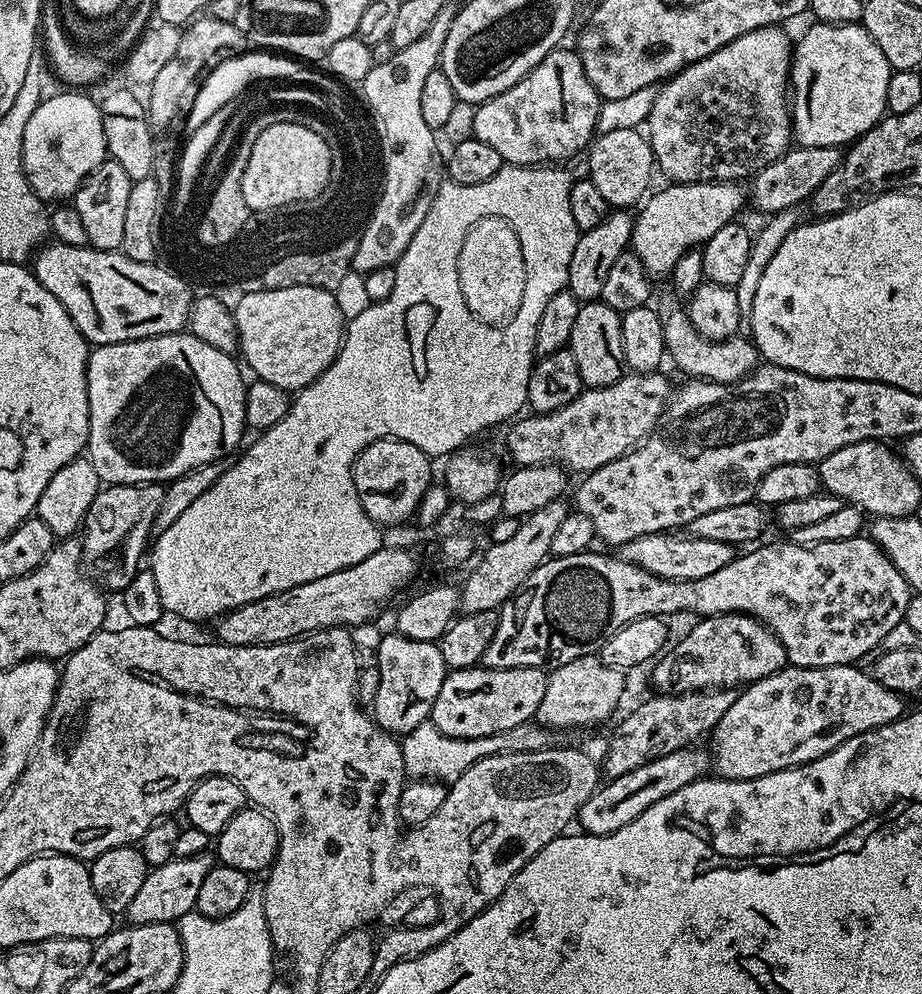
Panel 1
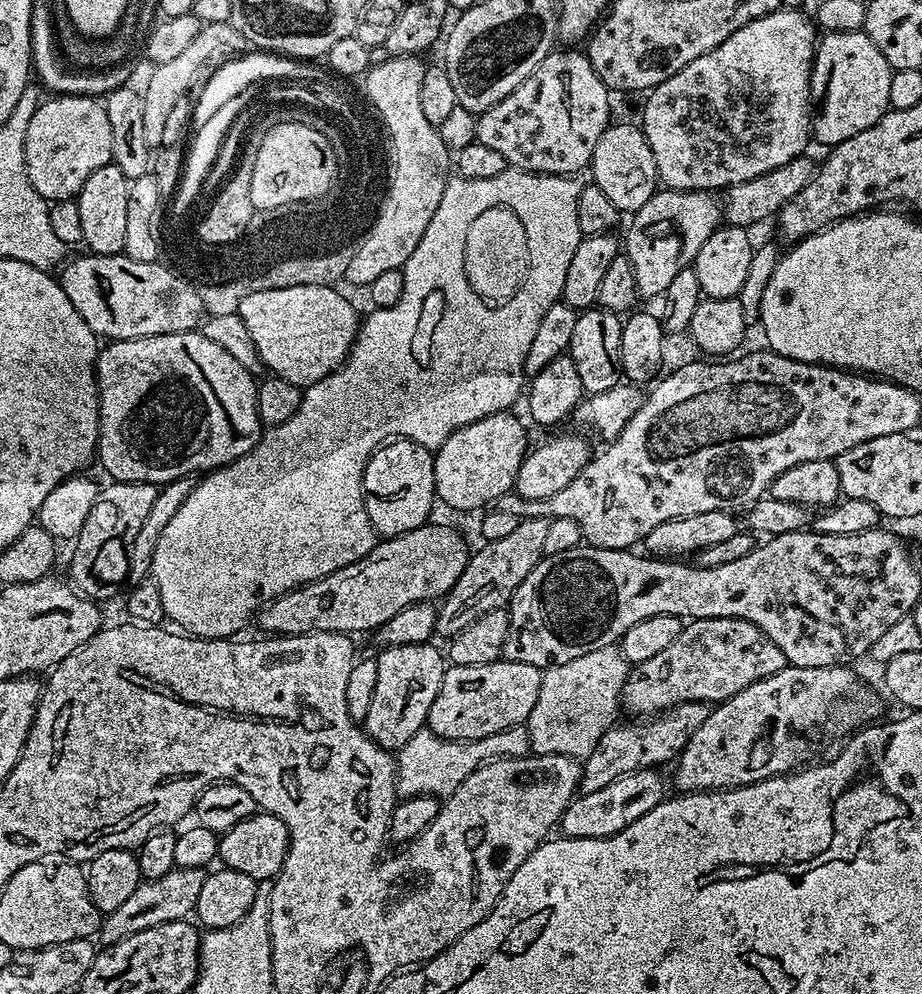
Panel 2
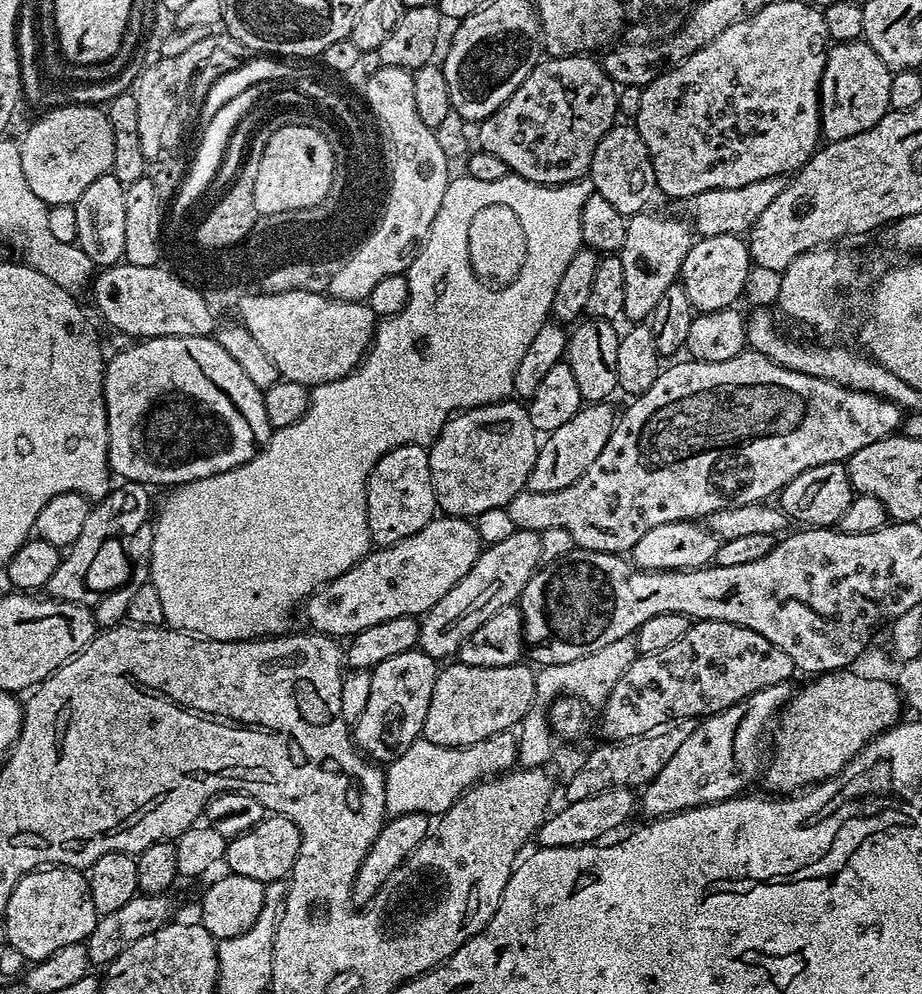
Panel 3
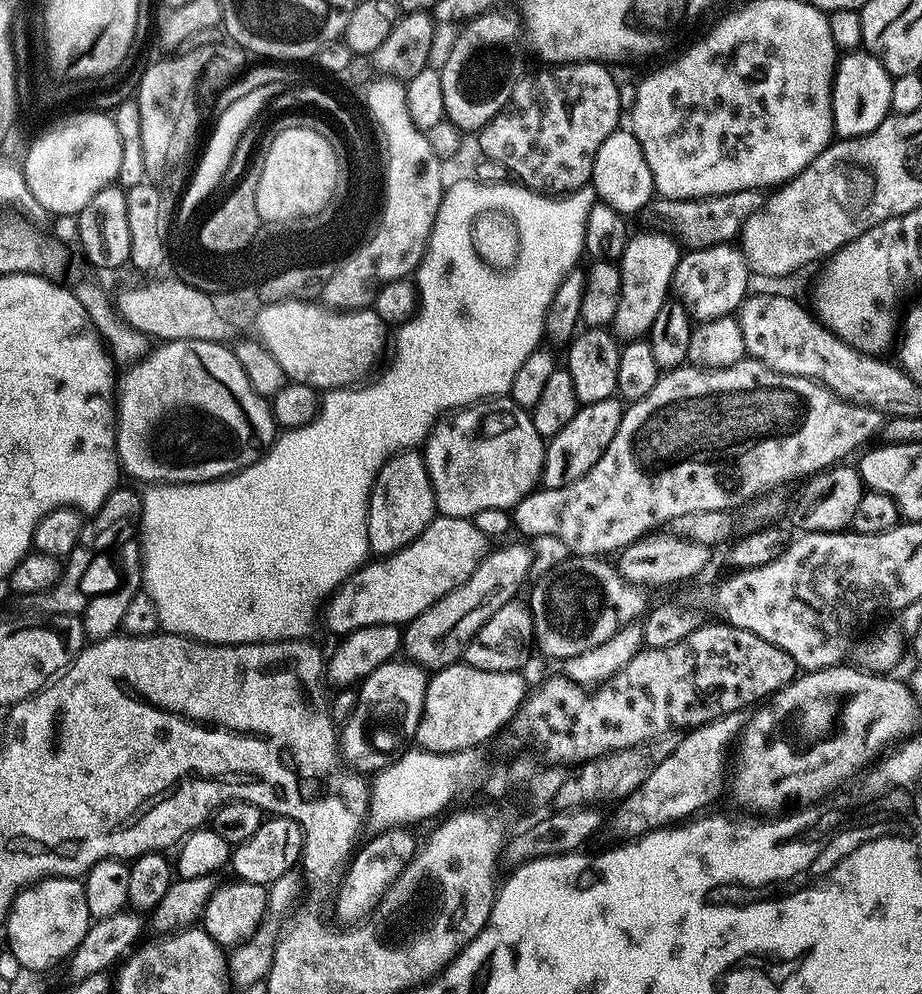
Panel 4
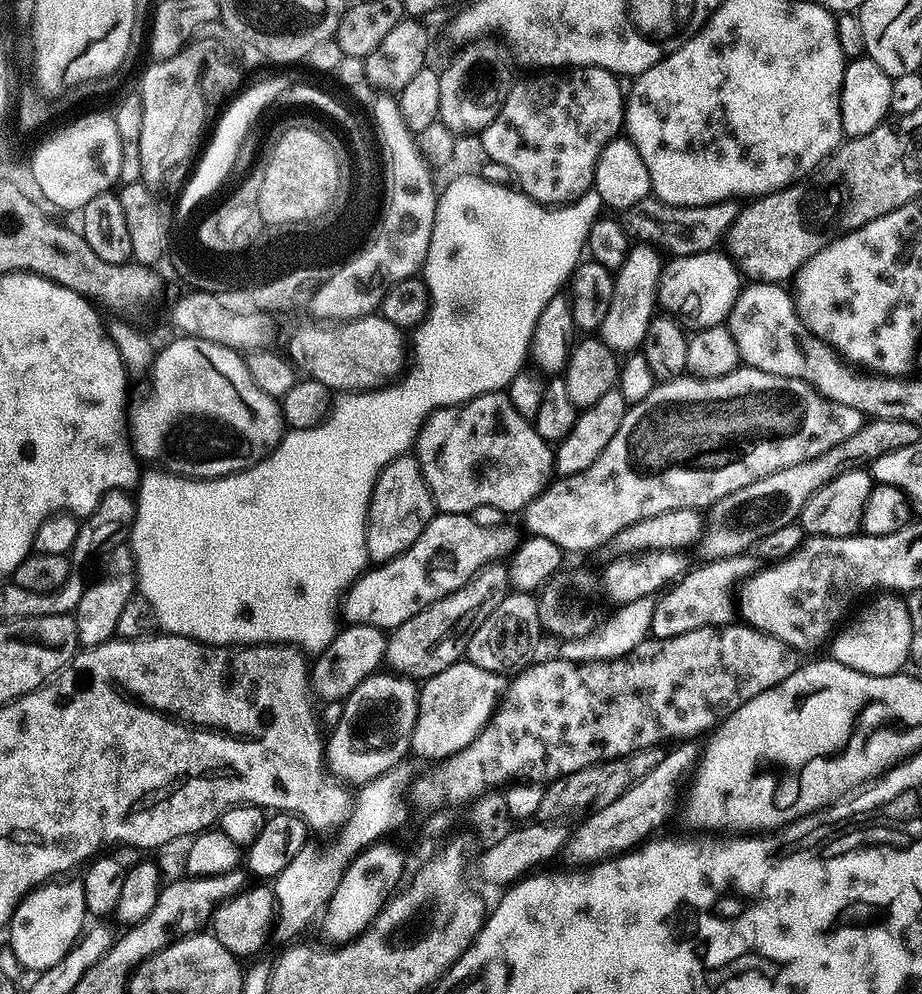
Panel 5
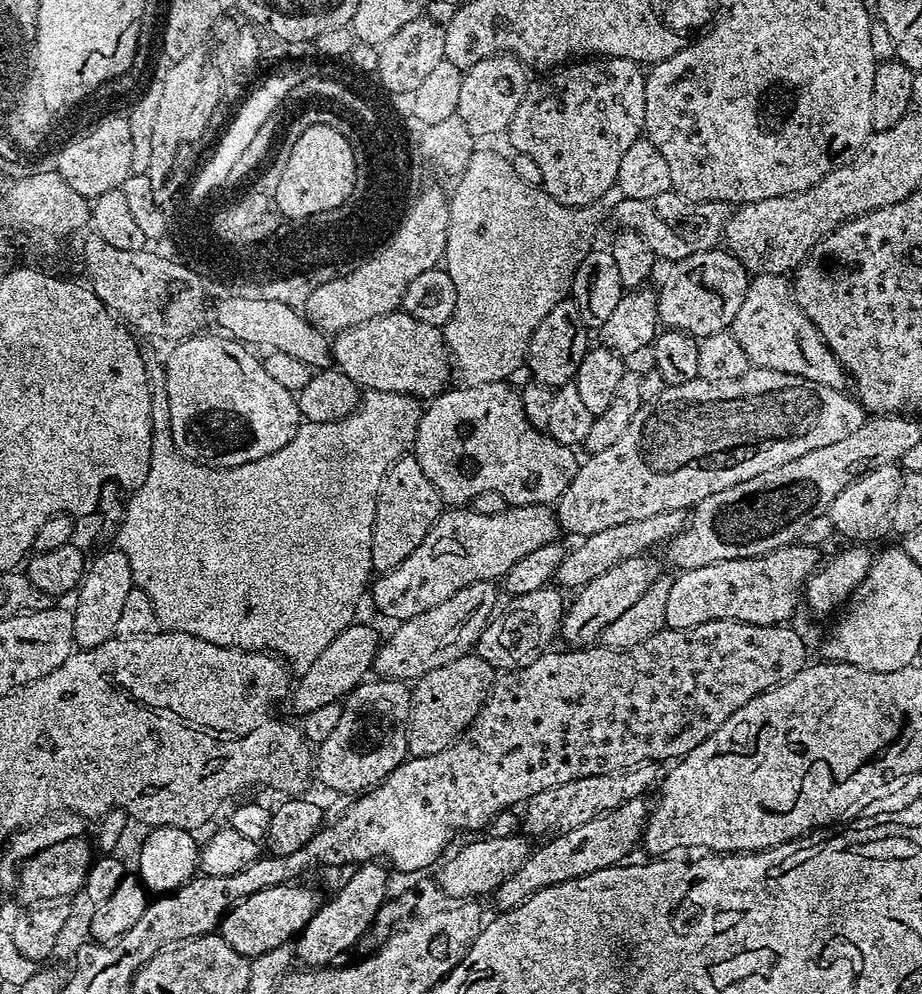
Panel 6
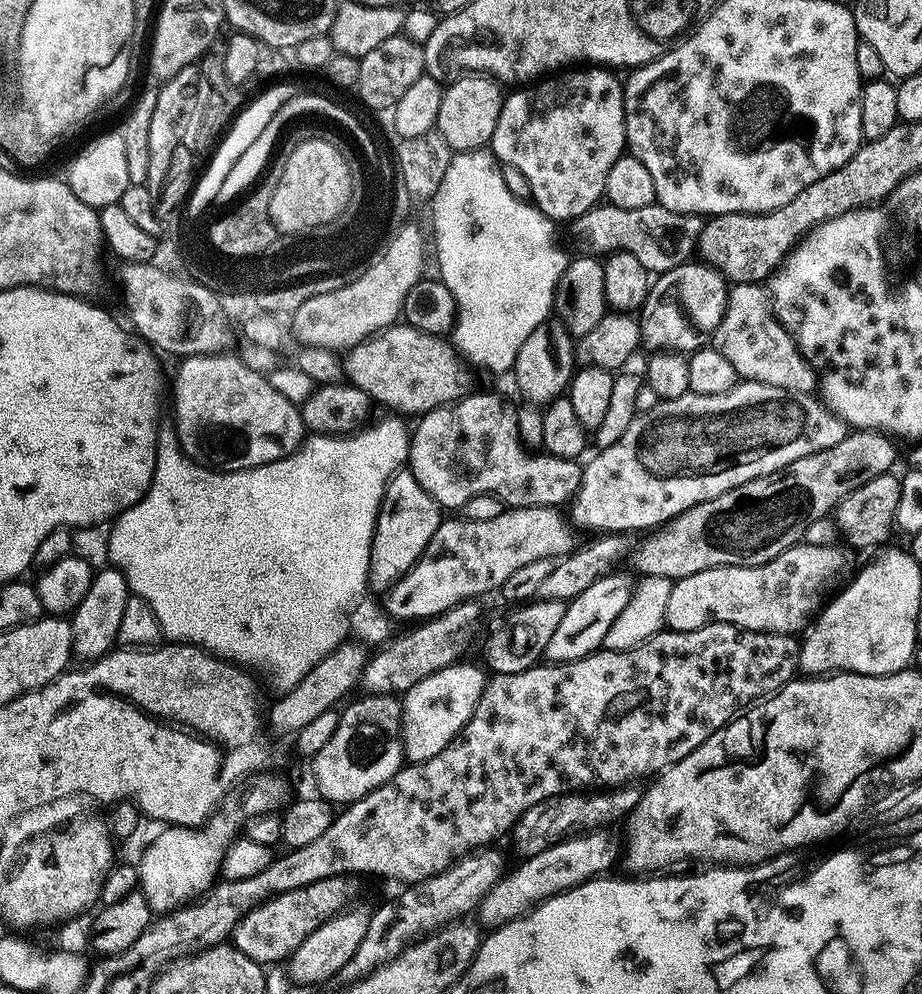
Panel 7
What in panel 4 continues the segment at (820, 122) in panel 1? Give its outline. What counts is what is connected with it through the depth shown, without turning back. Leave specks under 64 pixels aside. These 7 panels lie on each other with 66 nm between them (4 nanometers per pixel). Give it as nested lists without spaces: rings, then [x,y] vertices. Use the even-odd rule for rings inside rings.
[[[857,50],[839,57],[836,78],[832,82],[832,126],[840,138],[870,134],[892,112],[890,90],[893,77],[882,66],[877,56]]]

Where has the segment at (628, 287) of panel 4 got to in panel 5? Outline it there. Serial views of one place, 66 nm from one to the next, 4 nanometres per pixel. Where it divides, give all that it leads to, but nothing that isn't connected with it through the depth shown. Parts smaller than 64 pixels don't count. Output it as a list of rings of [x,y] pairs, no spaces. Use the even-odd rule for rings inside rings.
[[[643,243],[637,248],[636,245],[629,247],[626,262],[615,273],[616,289],[610,302],[610,310],[606,310],[606,318],[602,318],[598,329],[599,339],[617,354],[635,353],[643,345],[646,330],[658,308],[656,285],[660,283],[661,253],[649,243]]]

